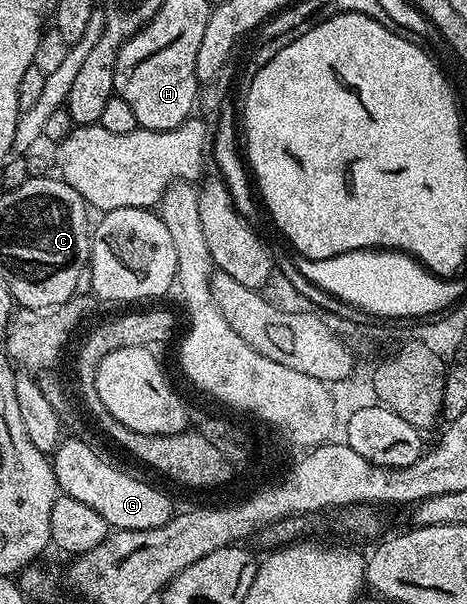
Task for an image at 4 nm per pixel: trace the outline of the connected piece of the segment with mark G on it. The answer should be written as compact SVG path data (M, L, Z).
M75 438L64 439L53 453L53 473L58 489L66 496L97 510L112 529L154 529L174 515L170 498L149 483L127 474L123 468L111 468L95 455L90 443Z

